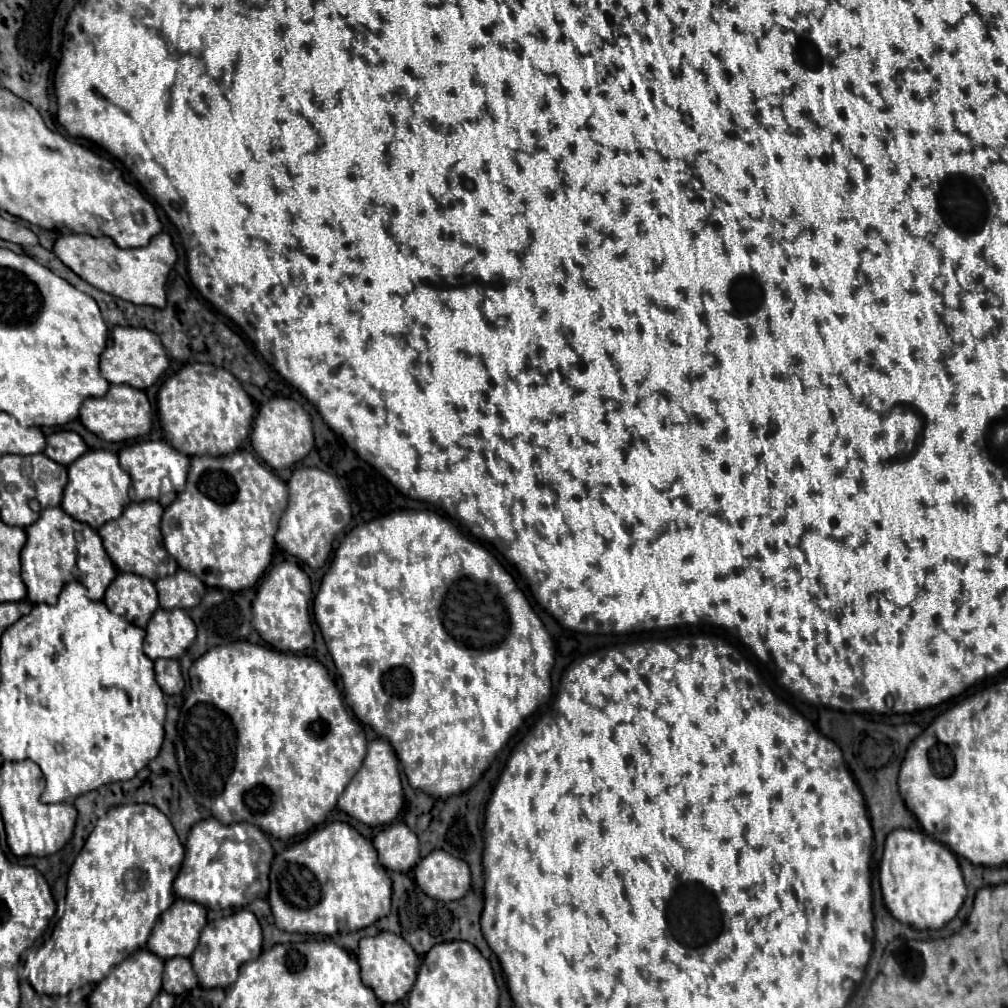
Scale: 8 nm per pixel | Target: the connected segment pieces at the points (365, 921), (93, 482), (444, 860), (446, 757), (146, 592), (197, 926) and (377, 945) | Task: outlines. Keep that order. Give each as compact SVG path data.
M331 822L323 828L317 828L301 842L295 842L287 850L277 854L271 864L269 880L271 888L267 900L271 904L277 928L285 932L327 936L353 932L375 924L379 918L387 916L391 908L391 878L387 870L377 862L373 844L347 822Z
M87 450L81 458L77 458L69 468L69 482L65 486L65 496L61 508L79 522L93 526L95 530L105 522L119 518L121 510L131 502L129 486L131 478L119 464L117 454L109 450Z
M433 850L415 866L415 882L429 898L451 902L467 894L471 888L471 872L465 860L445 850Z
M399 510L349 530L339 542L331 566L321 580L321 588L313 599L313 614L329 653L333 656L337 672L341 674L346 707L359 718L359 722L371 726L379 736L385 736L391 742L403 764L409 784L435 798L447 798L473 786L495 760L495 754L505 747L513 732L521 726L521 722L551 694L553 640L539 616L533 612L527 596L487 548L465 538L451 520L437 512Z
M131 572L117 574L117 578L107 588L103 602L113 614L141 628L147 626L151 614L159 608L153 582Z
M177 898L173 906L159 916L159 922L147 940L147 950L153 950L159 958L191 956L205 922L205 906Z
M379 932L377 936L365 936L359 940L357 962L361 966L363 984L369 986L375 992L375 996L387 1004L387 1002L403 1000L407 996L407 992L415 982L415 974L421 964L421 958L409 946L409 942L405 942L405 938L401 938L399 934Z

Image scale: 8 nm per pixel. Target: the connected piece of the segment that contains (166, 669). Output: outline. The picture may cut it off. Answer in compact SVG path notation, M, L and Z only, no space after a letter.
M165 658L155 660L155 678L161 690L169 696L179 694L185 688L185 680L181 676L177 660L165 660Z

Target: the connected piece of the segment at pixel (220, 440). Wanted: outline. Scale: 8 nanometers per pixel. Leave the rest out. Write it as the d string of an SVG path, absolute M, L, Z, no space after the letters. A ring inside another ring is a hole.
M185 364L169 378L157 394L157 410L167 442L189 456L231 454L249 436L255 404L239 380L225 368L213 364Z

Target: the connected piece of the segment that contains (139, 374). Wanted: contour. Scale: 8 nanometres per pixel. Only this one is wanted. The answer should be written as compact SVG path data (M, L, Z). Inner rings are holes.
M113 326L111 346L113 346L115 356L109 358L109 354L107 354L107 358L105 358L105 354L103 354L101 364L99 364L101 376L111 384L129 384L133 388L145 390L169 368L167 352L165 352L161 340L157 338L157 334L151 330L133 328L133 326Z

